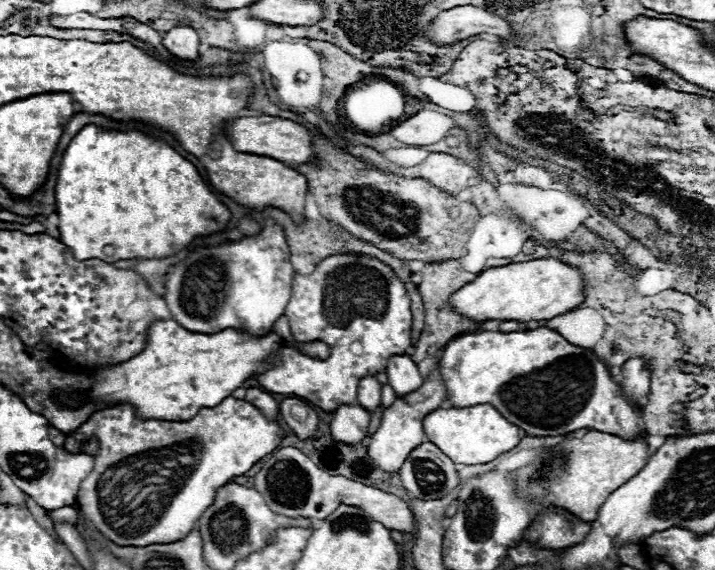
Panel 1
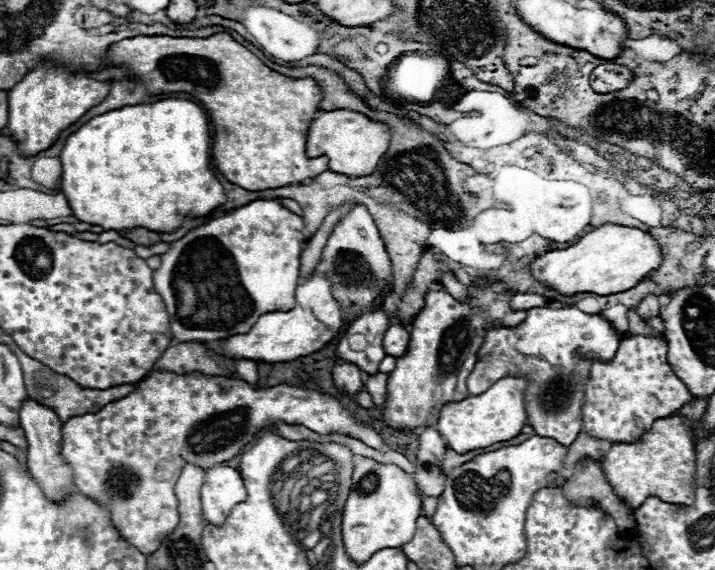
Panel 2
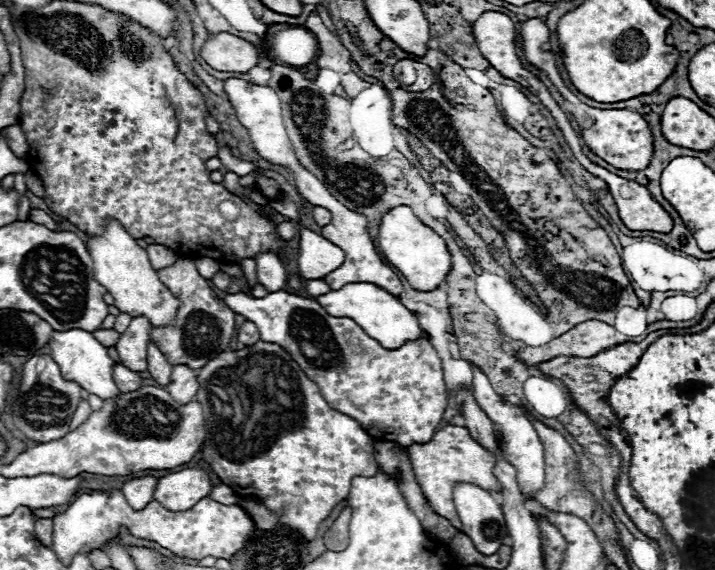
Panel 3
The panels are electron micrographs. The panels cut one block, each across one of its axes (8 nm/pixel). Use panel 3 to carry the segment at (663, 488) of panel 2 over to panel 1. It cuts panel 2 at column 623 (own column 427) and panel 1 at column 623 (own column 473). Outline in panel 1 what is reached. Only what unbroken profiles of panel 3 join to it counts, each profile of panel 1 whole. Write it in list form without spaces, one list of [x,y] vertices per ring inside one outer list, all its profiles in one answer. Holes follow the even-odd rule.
[[[590,430],[582,438],[562,440],[548,452],[548,456],[516,470],[518,488],[526,496],[542,496],[540,502],[548,506],[560,506],[578,516],[580,520],[592,522],[600,512],[600,506],[632,476],[636,476],[648,462],[650,448],[644,438],[624,440],[614,434]]]

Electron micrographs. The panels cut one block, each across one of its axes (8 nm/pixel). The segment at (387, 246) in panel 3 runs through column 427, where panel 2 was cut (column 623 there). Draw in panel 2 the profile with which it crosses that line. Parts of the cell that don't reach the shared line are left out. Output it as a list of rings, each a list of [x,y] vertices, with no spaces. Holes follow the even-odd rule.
[[[602,224],[584,234],[576,244],[538,256],[532,262],[532,274],[536,280],[558,290],[560,294],[572,296],[576,292],[592,292],[608,296],[630,290],[660,264],[662,250],[652,234],[630,226]]]

